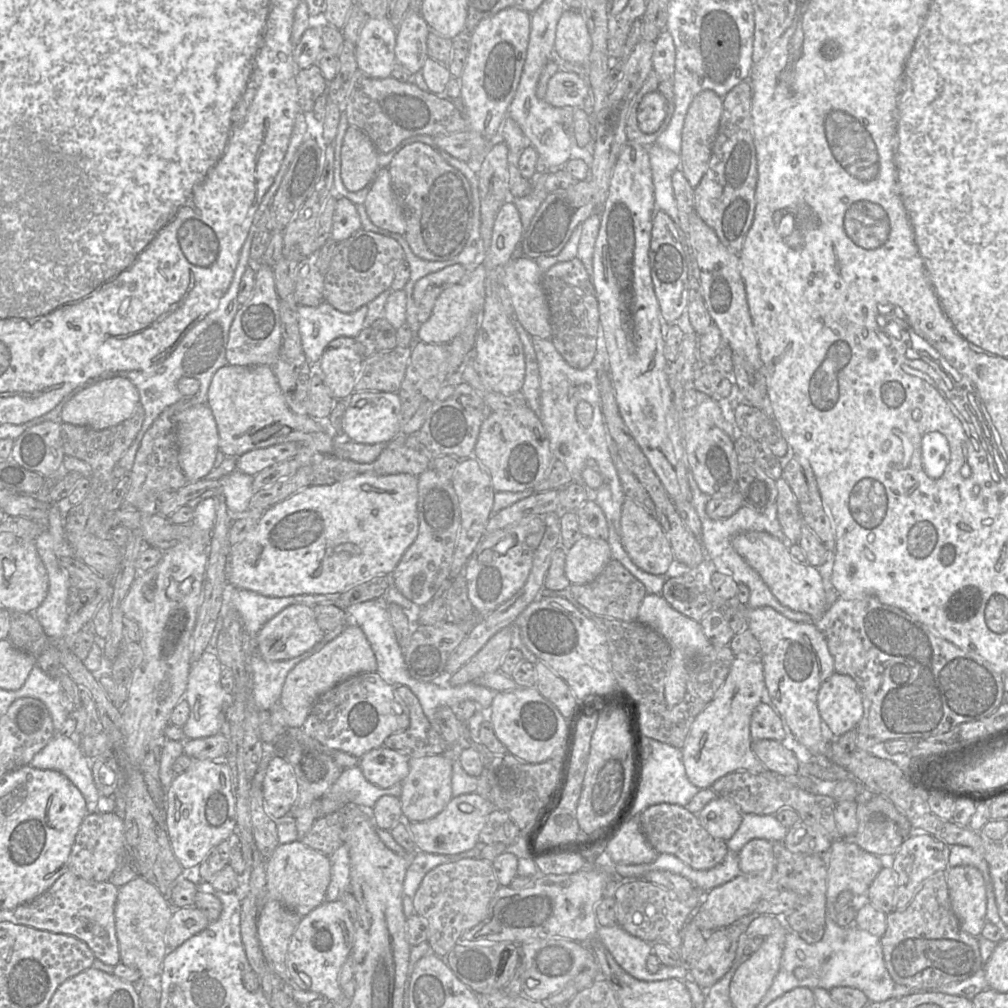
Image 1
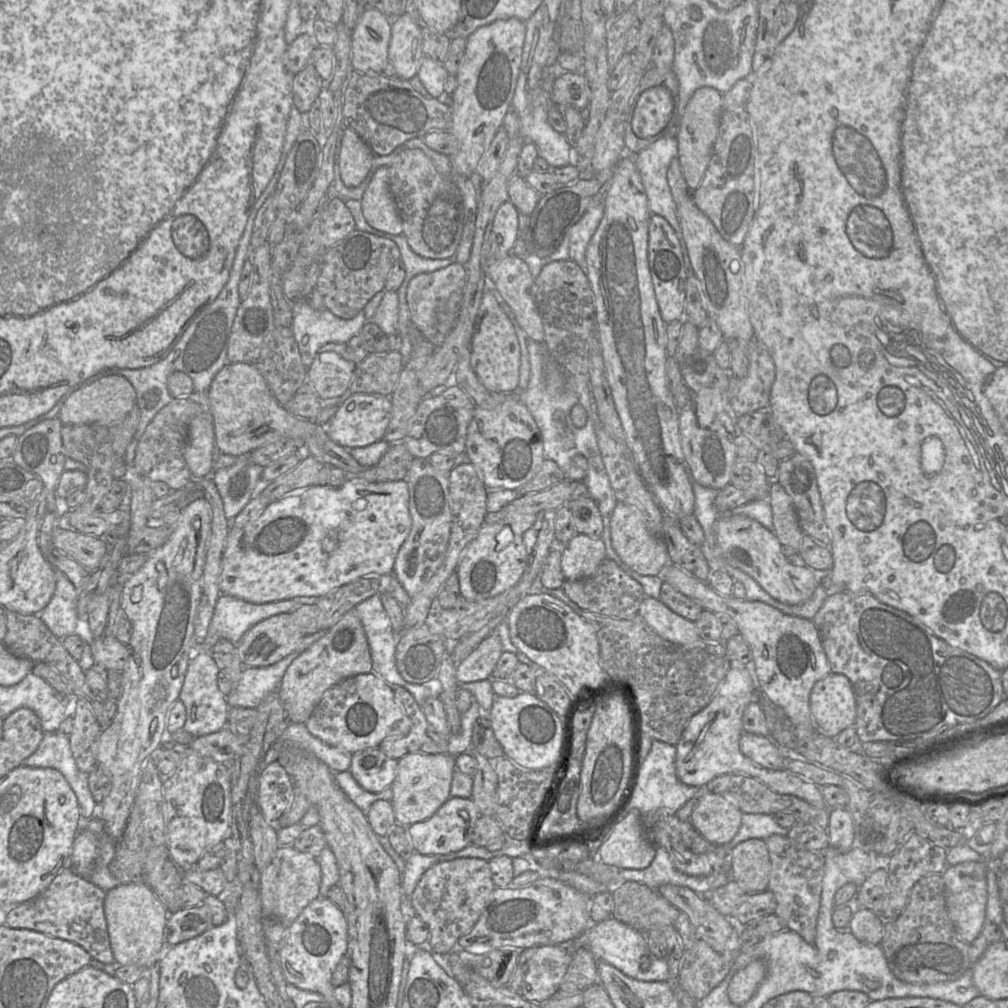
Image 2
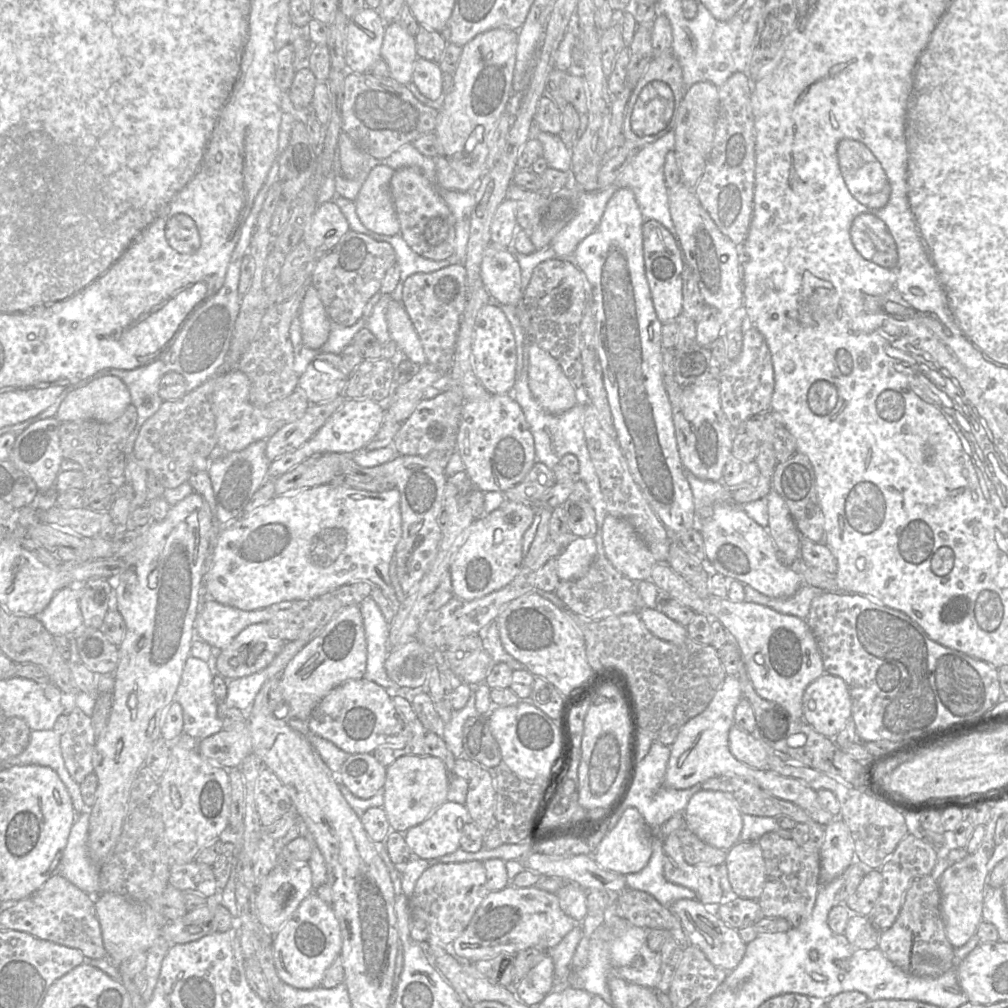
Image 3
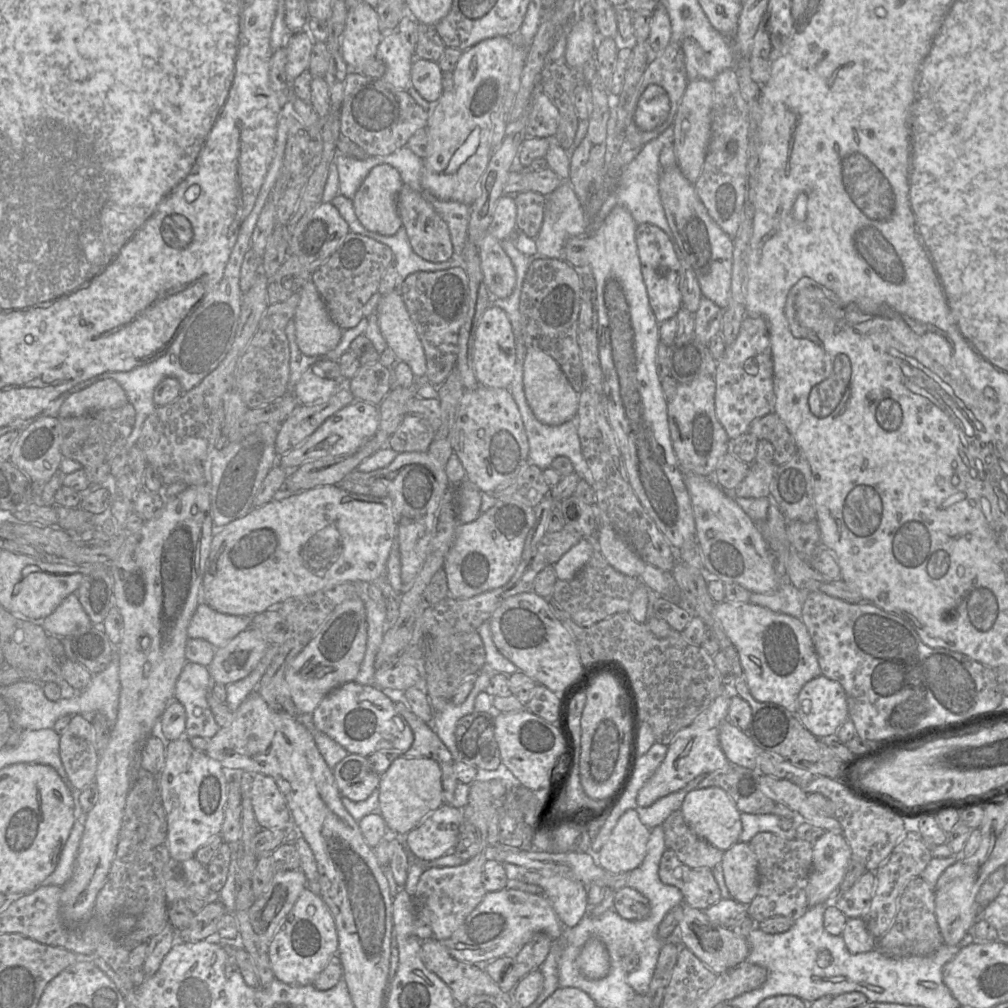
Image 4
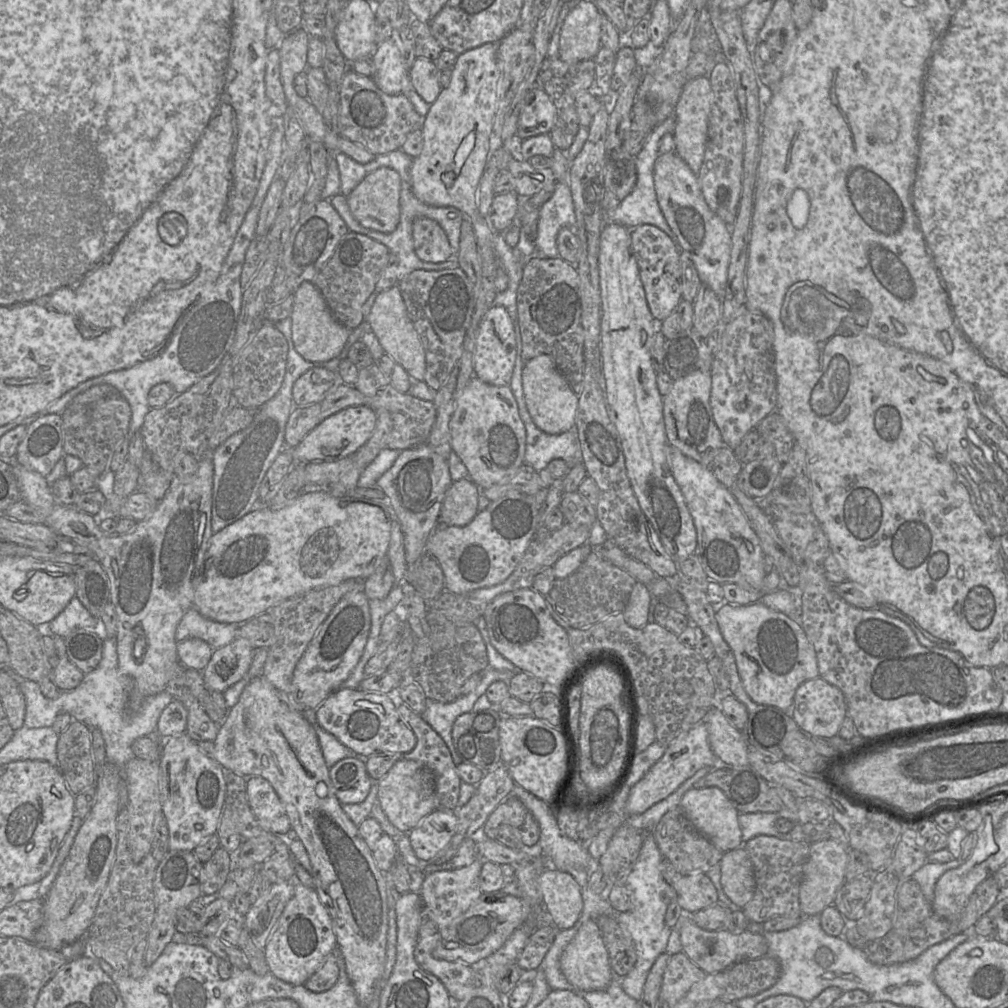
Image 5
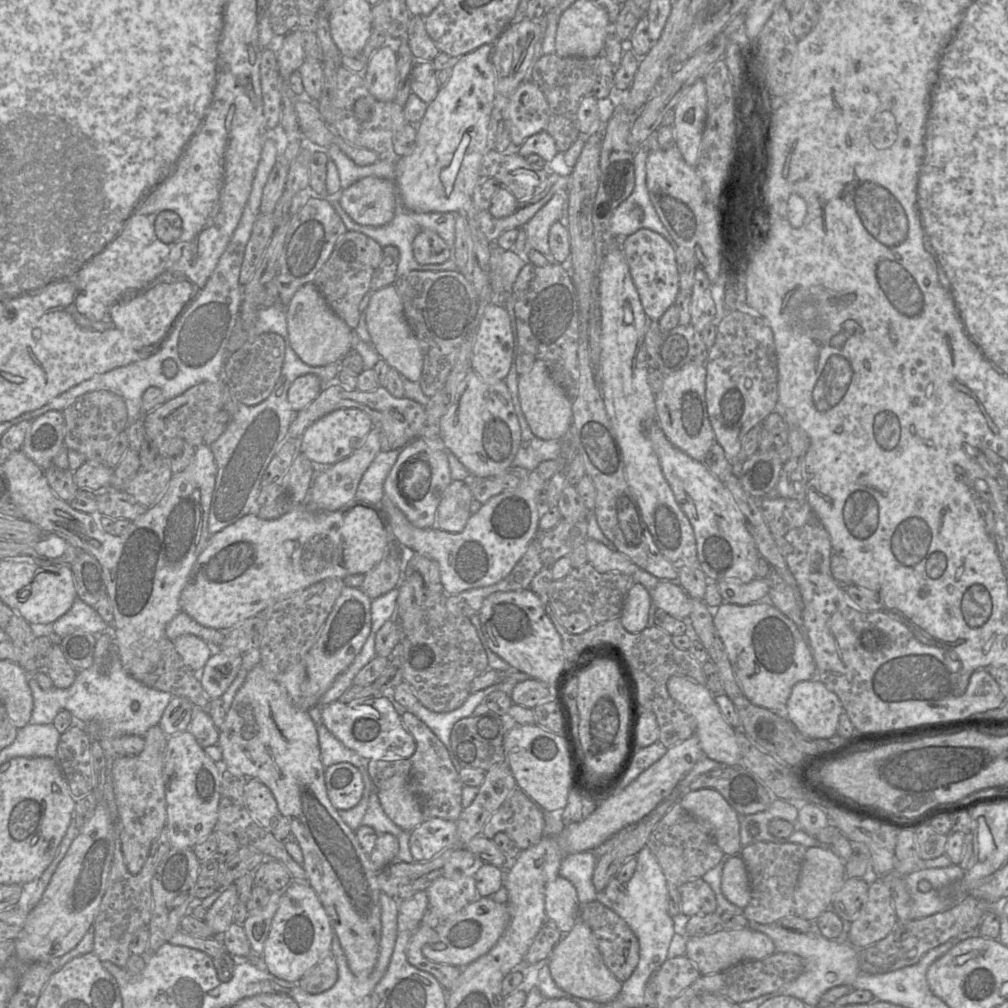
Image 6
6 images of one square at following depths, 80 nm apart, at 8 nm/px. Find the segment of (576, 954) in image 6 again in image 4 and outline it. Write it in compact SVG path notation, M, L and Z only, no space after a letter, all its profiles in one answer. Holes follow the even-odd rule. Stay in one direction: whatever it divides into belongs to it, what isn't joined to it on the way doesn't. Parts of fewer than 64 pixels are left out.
M595 937L588 939L577 957L577 966L587 979L606 977L610 969L610 958L605 944Z

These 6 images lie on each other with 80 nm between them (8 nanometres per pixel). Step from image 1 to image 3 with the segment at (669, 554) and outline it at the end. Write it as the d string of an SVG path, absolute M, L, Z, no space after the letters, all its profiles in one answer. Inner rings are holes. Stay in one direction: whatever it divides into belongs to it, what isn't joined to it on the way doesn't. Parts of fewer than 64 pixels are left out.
M607 515L602 526L605 556L630 580L650 580L657 560L625 519Z

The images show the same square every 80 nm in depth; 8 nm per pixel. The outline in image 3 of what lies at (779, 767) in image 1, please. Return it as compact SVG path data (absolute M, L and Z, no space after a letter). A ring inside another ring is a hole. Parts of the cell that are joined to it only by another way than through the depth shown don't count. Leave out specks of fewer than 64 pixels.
M735 725L729 732L729 749L737 760L756 769L769 769L770 748L754 735Z

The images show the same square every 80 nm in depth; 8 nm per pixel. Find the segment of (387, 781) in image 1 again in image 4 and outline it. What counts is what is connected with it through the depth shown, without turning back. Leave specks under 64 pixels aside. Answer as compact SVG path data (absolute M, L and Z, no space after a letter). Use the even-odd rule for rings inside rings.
M349 754L332 771L340 794L354 802L366 800L379 789L380 775L372 770L367 757Z

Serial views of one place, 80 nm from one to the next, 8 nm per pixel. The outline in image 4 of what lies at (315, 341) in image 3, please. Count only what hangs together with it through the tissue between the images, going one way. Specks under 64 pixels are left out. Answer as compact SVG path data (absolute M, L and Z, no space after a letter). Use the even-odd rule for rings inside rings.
M309 280L299 290L300 301L295 311L296 343L307 356L319 356L333 350L343 330L331 319L315 284Z

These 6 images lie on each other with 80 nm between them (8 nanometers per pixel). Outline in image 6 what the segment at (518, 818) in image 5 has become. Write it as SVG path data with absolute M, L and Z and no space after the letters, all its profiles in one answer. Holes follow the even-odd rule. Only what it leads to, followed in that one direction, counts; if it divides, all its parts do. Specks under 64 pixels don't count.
M516 784L479 835L493 839L497 833L503 832L524 850L541 840L543 830L543 810Z

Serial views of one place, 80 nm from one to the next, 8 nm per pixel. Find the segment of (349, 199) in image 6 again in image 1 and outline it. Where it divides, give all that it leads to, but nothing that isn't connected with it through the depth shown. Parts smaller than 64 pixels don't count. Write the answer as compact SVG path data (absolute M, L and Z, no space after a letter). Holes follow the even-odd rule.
M388 169L379 171L377 178L364 202L371 222L384 230L404 236L406 222L391 186Z

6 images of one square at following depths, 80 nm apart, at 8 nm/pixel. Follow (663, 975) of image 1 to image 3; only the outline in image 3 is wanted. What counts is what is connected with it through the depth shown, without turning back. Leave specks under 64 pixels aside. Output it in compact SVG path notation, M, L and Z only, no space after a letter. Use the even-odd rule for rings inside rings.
M608 914L604 924L598 927L591 936L586 966L569 974L568 986L584 990L592 996L600 996L604 1001L612 1004L608 987L608 977L612 968L613 973L628 982L656 989L661 980L661 955L648 947L647 936L649 931L650 929L634 926L615 914ZM636 955L641 955L644 959L644 964L637 969L631 966Z

